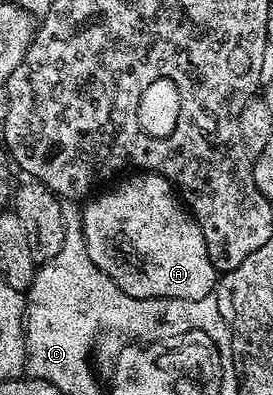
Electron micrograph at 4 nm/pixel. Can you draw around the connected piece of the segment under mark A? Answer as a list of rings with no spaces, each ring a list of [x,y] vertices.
[[[145,171],[128,174],[127,177],[124,183],[116,182],[112,191],[107,191],[104,195],[96,194],[86,204],[88,207],[82,208],[83,236],[89,261],[93,261],[93,265],[97,265],[97,269],[101,269],[125,293],[129,293],[129,297],[195,300],[208,298],[217,286],[217,272],[213,261],[209,261],[205,237],[197,220],[191,216],[191,212],[181,202],[175,188],[165,176]]]

